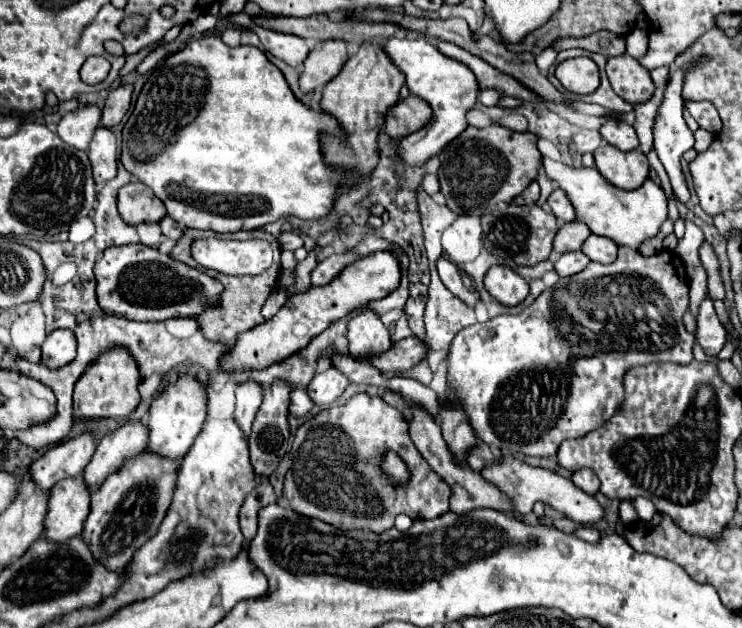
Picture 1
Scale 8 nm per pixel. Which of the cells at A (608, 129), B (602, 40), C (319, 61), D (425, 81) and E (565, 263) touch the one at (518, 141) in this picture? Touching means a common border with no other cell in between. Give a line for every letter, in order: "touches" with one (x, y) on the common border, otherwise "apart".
A: apart
B: apart
C: apart
D: touches (453, 139)
E: apart

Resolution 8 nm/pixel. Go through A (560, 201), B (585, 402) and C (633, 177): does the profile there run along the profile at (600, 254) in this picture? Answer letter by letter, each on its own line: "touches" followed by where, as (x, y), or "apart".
A: apart
B: touches (607, 263)
C: apart

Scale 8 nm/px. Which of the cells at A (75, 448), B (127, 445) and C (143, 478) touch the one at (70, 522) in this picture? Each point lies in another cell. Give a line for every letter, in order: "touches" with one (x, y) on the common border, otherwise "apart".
A: touches (63, 479)
B: touches (86, 483)
C: touches (88, 512)

